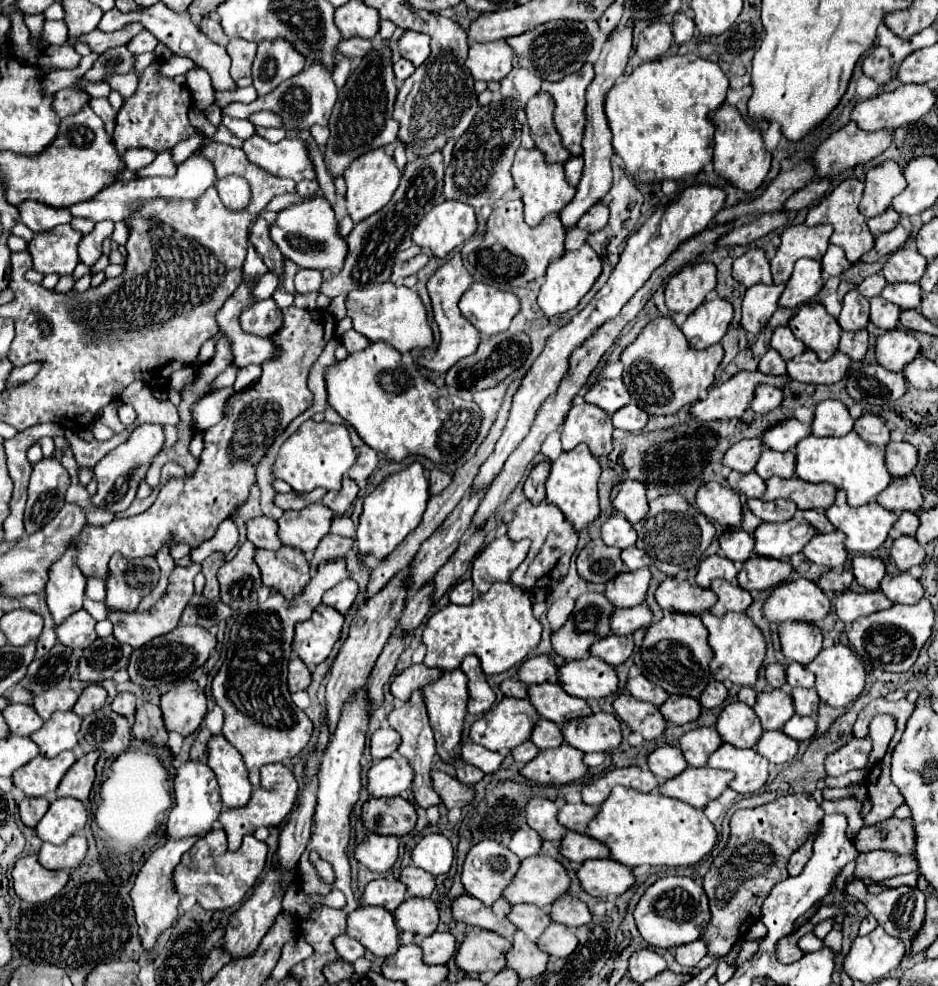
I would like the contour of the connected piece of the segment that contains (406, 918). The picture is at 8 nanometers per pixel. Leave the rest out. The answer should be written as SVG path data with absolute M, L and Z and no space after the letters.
M408 898L392 912L400 930L430 936L438 926L438 910L430 898Z

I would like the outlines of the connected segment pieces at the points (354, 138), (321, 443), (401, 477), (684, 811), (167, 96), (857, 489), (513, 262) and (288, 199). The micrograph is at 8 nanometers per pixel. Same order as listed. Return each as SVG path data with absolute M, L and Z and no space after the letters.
M404 28L394 30L392 38L388 42L382 42L380 46L374 46L368 56L362 58L362 62L354 68L354 72L348 76L344 88L338 94L336 106L332 110L332 118L328 122L330 128L330 138L326 142L326 162L328 162L328 172L332 178L342 176L344 168L362 156L368 150L374 150L378 146L386 146L396 140L398 136L398 122L392 118L394 102L396 102L396 78L392 72L394 64L394 50L398 46L400 36L404 34Z
M306 420L280 448L278 458L272 466L276 478L288 482L296 492L312 492L314 488L340 490L342 476L356 462L356 452L350 442L350 434L344 426L330 422L314 422Z
M414 462L402 472L386 476L364 500L364 510L356 528L360 554L372 554L374 558L384 560L420 524L428 498L428 480L420 462Z
M622 786L612 788L596 818L588 822L588 836L606 844L610 858L628 868L640 864L690 866L700 862L716 844L716 830L702 810L656 792L644 794Z
M160 60L150 64L140 74L140 82L136 92L124 100L114 128L114 144L120 154L126 148L150 148L156 152L174 148L178 142L186 140L194 130L188 122L188 108L192 106L190 90L186 86L176 84L172 78L160 74Z
M848 432L840 438L818 438L806 436L794 448L796 474L808 482L830 482L846 492L850 506L862 506L874 502L876 496L890 484L892 476L884 464L884 448L864 442L856 432Z
M510 200L498 208L488 218L486 234L480 248L474 254L468 254L470 264L484 274L486 278L508 284L508 286L526 286L528 282L544 276L548 264L562 256L564 252L564 228L558 214L548 214L538 226L530 228L524 222L522 200Z
M286 193L274 197L270 203L266 206L265 211L275 211L279 212L280 210L298 202L303 202L303 200L310 199L313 197L303 198L301 196L296 196L296 193Z

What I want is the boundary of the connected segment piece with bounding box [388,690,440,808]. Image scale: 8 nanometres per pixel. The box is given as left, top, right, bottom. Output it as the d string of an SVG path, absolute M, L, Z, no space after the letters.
M414 690L410 700L402 706L402 708L396 708L388 714L388 724L400 734L402 742L398 746L398 752L408 758L412 770L414 770L414 780L412 780L412 794L414 794L414 800L420 808L430 808L430 806L438 806L440 804L440 798L438 794L432 790L432 780L430 780L430 770L432 770L432 764L434 764L434 754L436 754L436 748L434 748L434 734L432 734L432 728L428 724L428 714L426 714L426 706L424 706L424 700L420 696L420 690Z

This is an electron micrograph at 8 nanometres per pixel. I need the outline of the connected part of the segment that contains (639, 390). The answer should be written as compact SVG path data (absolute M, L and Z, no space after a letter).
M658 316L644 326L640 336L628 348L624 348L620 356L624 364L622 380L640 410L646 410L646 414L672 414L696 402L700 388L710 388L722 356L722 344L696 350L688 344L682 330L674 324L672 318Z

